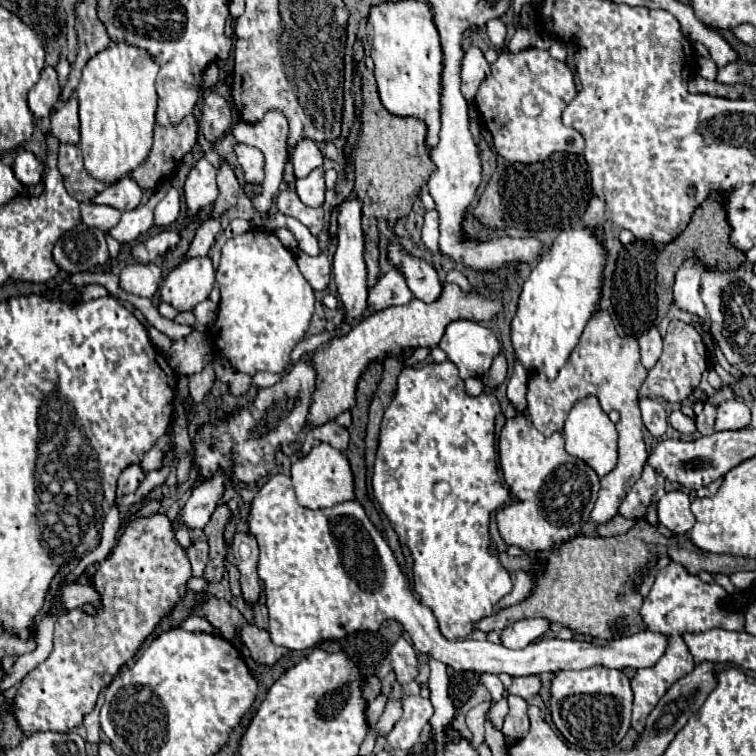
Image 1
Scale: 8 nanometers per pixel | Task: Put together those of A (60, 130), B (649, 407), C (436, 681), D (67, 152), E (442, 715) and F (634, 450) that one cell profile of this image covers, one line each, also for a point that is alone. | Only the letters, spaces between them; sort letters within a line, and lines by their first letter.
A
B
C E
D
F

